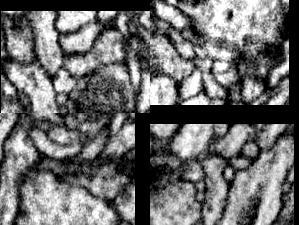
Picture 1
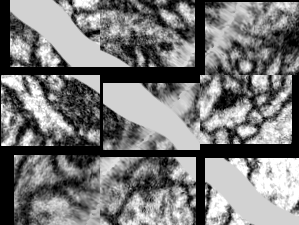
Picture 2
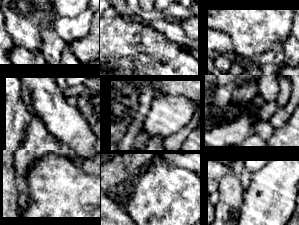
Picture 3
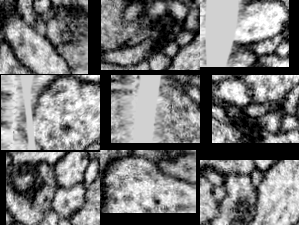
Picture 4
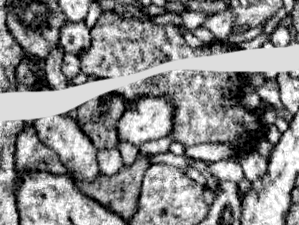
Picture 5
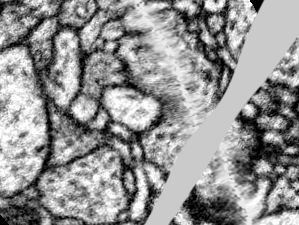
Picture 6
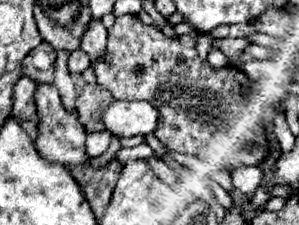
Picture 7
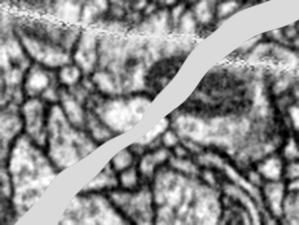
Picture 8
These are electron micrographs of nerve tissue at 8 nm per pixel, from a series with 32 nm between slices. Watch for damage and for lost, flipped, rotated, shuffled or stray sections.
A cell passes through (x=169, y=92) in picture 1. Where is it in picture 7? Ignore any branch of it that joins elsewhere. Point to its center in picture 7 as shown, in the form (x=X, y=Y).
(x=126, y=119)

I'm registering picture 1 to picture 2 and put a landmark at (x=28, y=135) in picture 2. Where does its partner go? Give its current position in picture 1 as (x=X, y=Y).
(x=18, y=130)

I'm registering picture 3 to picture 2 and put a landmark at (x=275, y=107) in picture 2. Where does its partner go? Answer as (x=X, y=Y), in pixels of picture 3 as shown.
(x=284, y=117)

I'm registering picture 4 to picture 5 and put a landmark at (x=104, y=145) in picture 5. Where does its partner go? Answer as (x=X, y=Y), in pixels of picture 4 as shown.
(x=81, y=65)

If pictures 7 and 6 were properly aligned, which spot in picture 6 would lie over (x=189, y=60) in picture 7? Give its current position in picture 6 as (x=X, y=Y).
(x=212, y=83)

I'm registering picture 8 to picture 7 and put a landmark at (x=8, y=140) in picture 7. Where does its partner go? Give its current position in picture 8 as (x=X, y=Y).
(x=20, y=157)

